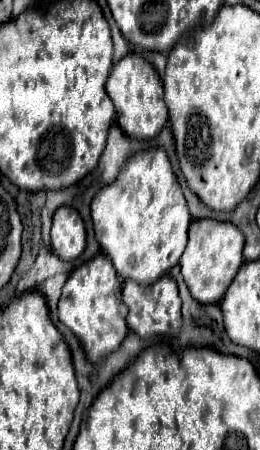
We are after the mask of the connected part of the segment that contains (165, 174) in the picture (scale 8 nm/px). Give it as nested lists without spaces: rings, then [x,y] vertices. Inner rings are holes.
[[[155,148],[155,152],[151,152],[151,150],[137,152],[131,158],[127,158],[119,170],[115,182],[101,188],[97,192],[97,196],[93,198],[91,218],[93,218],[95,236],[97,236],[97,242],[101,244],[101,250],[113,260],[113,266],[123,280],[131,278],[137,284],[153,284],[153,280],[163,276],[169,268],[173,268],[185,250],[191,214],[187,208],[183,190],[177,182],[177,176],[173,174],[167,150]]]

